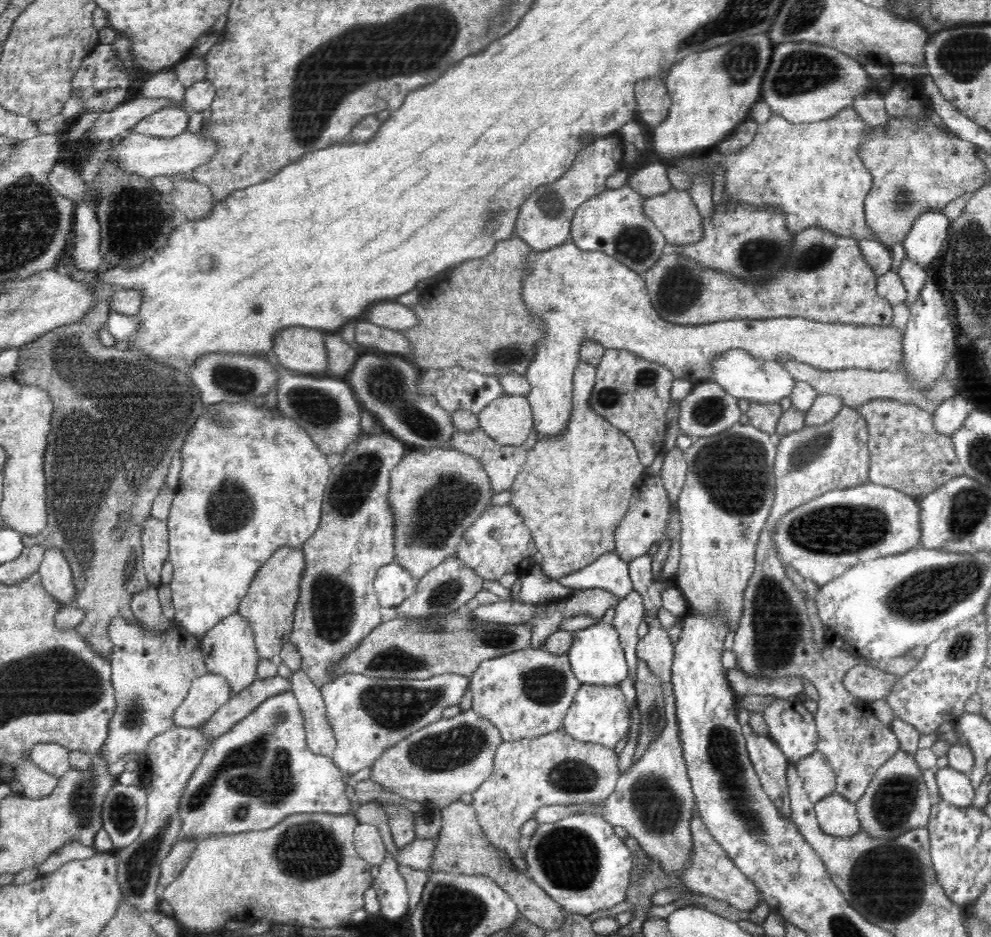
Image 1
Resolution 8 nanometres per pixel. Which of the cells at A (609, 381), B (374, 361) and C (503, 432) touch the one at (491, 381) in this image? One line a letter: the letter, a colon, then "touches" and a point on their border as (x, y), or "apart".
A: apart
B: touches (429, 395)
C: touches (489, 402)

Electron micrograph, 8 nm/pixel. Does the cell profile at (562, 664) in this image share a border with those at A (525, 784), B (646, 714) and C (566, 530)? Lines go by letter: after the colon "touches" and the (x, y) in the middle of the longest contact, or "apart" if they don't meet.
A: touches (531, 737)
B: apart
C: apart

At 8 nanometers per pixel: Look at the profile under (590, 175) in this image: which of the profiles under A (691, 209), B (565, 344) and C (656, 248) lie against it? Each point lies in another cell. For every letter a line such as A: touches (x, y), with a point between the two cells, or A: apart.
A: apart
B: touches (550, 246)
C: touches (578, 207)

